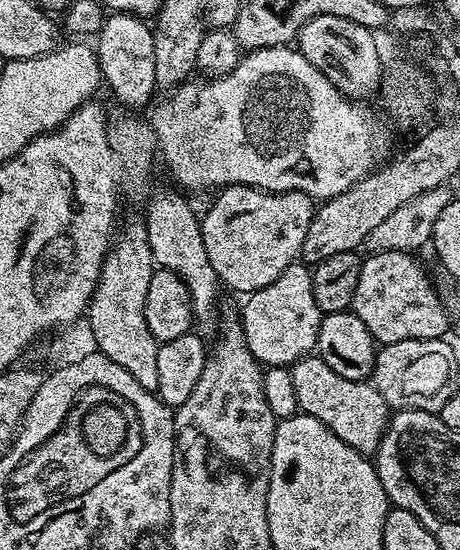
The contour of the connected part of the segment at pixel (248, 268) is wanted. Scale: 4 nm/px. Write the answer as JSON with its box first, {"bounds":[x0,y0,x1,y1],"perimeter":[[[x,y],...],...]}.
{"bounds":[202,186,317,296],"perimeter":[[[225,186],[218,191],[215,203],[202,215],[205,253],[209,255],[209,264],[217,272],[220,283],[240,296],[246,296],[273,284],[285,268],[294,264],[301,255],[301,244],[309,233],[309,224],[313,220],[317,206],[305,192],[290,190],[284,194],[272,194],[269,190],[258,190],[252,186]]]}

